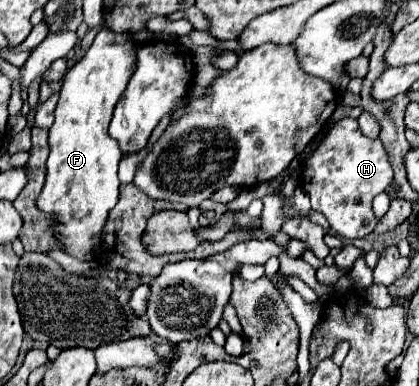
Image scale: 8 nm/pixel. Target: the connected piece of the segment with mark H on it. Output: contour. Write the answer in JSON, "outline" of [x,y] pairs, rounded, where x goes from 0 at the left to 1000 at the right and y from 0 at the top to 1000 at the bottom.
{"outline":[[[819,306],[809,311],[785,342],[780,352],[771,358],[766,378],[757,383],[757,394],[733,415],[728,435],[723,435],[723,451],[718,451],[718,487],[728,492],[728,503],[742,513],[742,534],[747,544],[757,549],[771,549],[776,565],[785,570],[785,585],[823,611],[823,617],[866,617],[876,606],[890,601],[895,580],[890,575],[890,544],[885,544],[885,523],[900,503],[919,497],[924,482],[938,472],[938,435],[928,425],[928,409],[924,409],[924,394],[909,373],[905,358],[876,358],[857,342],[857,326],[852,326],[852,311],[842,306]]]}

